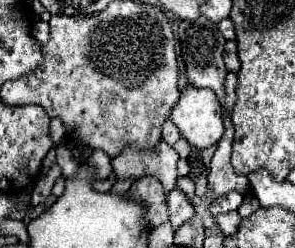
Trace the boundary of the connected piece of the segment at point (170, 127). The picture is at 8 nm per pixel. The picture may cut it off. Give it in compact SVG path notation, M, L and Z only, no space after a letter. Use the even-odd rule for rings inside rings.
M170 119L164 123L164 129L162 129L162 139L164 139L168 145L174 145L174 143L180 139L178 129L174 127L174 123L172 123Z

